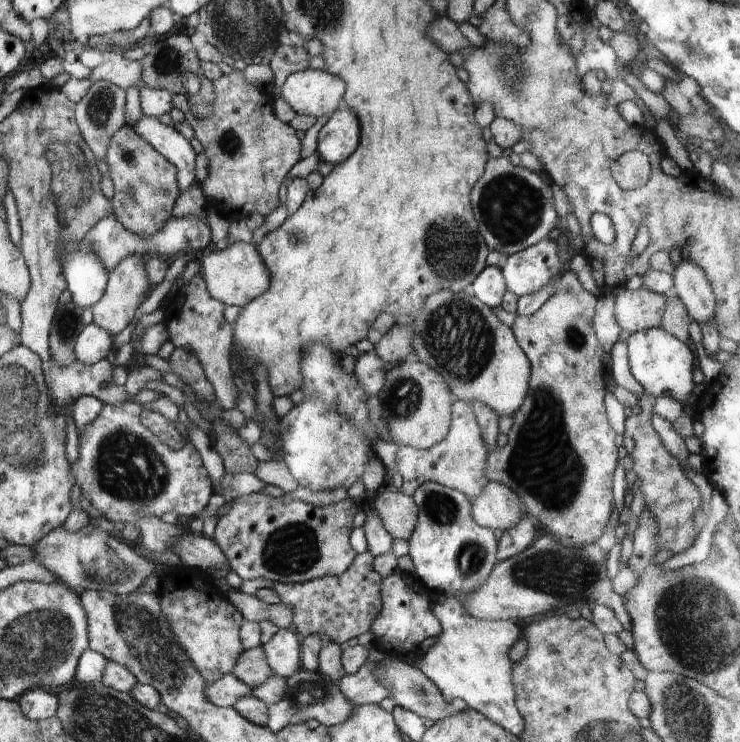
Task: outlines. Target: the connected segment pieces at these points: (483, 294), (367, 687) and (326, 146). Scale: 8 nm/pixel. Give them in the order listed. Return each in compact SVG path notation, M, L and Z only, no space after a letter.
M486 266L472 282L474 296L491 309L500 306L507 286L500 267Z
M369 659L353 675L346 675L339 680L340 690L358 705L372 703L379 705L384 698L391 696L391 690L377 680L376 662Z
M343 105L333 112L318 132L316 152L320 162L342 164L358 148L358 142L360 142L358 120Z

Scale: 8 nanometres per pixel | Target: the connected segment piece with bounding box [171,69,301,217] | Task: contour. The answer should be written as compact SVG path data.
M234 69L229 75L223 74L212 83L212 88L215 103L213 113L207 119L199 119L193 114L189 98L171 94L173 107L178 108L191 124L210 163L201 190L207 200L223 202L228 212L242 210L265 217L280 204L280 186L292 166L301 160L301 140L297 131L274 115L276 98L273 94L249 85L241 71Z

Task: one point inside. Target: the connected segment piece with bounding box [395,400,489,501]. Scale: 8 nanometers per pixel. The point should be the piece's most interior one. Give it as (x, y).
(459, 461)

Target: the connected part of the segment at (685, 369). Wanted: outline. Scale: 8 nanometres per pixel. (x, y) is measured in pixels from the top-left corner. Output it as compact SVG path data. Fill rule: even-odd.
M661 326L636 331L627 341L627 357L632 376L644 387L646 393L653 397L668 397L677 400L683 407L688 406L693 393L700 393L693 376L696 369L694 354L690 347L674 338Z

